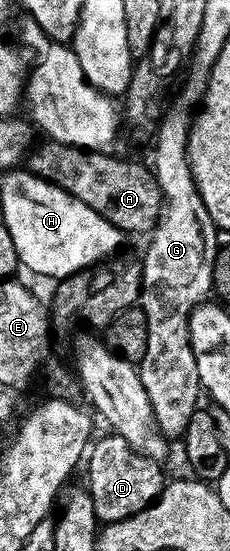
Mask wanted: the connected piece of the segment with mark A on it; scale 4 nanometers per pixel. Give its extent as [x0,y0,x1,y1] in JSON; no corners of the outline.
[26,142,161,234]

